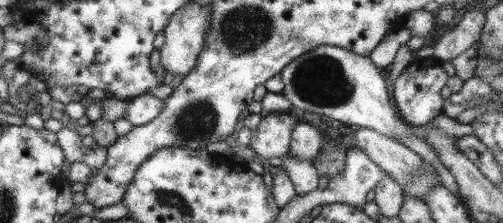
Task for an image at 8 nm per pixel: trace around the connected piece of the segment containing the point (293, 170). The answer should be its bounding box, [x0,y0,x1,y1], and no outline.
[281,154,319,196]

